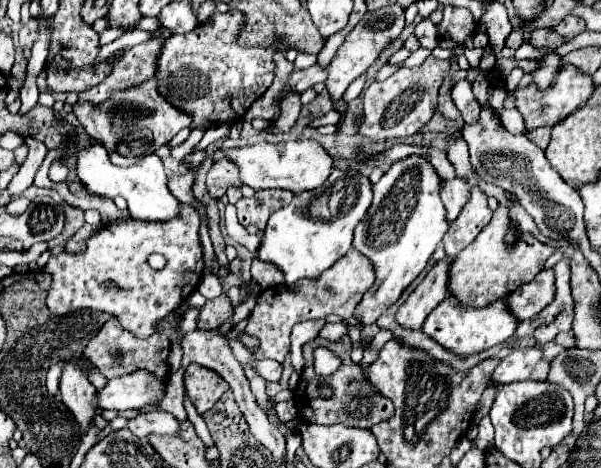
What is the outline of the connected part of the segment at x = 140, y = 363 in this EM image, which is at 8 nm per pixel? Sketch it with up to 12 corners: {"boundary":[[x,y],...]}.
{"boundary":[[111,319],[83,355],[107,379],[147,369],[167,377],[169,337],[139,339]]}

